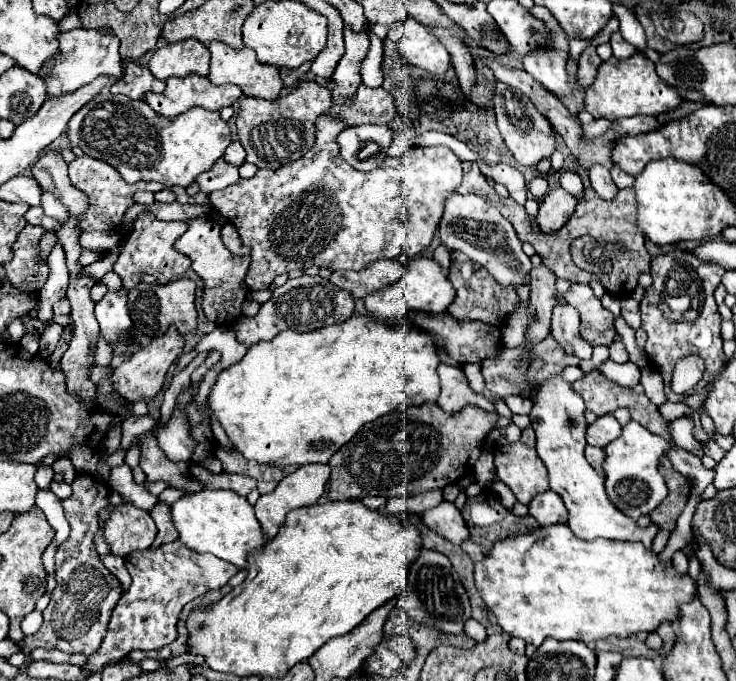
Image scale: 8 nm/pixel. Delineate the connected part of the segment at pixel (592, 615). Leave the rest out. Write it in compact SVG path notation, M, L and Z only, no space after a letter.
M567 523L537 529L527 535L513 535L495 543L489 555L475 563L475 585L487 609L495 615L497 625L511 637L521 637L535 647L545 637L591 643L609 635L629 637L641 631L657 631L663 621L673 623L679 617L679 605L687 603L695 593L695 583L689 575L679 575L673 567L663 567L655 553L645 551L643 543L583 541L573 535Z

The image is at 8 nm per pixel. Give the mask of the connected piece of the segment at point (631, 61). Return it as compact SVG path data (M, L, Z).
M635 53L629 59L615 59L603 61L593 85L585 91L585 109L595 119L621 119L621 117L633 117L633 115L661 115L667 111L673 111L681 103L677 91L673 87L667 87L655 73L655 63L651 63L645 55Z

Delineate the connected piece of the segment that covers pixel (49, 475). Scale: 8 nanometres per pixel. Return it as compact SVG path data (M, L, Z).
M41 467L37 469L37 475L35 475L35 483L41 487L41 489L49 489L49 483L53 481L53 469L51 467Z

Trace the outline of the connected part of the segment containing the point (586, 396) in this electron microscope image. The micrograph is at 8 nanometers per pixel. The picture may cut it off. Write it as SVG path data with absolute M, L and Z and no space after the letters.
M593 369L593 371L585 373L581 379L577 379L577 381L573 383L573 387L575 387L575 391L579 391L579 395L583 395L583 401L587 403L587 409L593 411L595 415L599 415L599 417L601 417L601 415L609 415L609 413L613 413L615 409L625 407L625 409L629 409L633 421L641 423L641 425L643 425L645 429L649 429L651 433L661 435L665 441L671 441L671 433L669 433L671 421L663 419L663 415L659 413L659 407L649 401L649 397L645 395L645 389L643 389L641 383L635 385L635 387L621 387L621 385L613 383L611 379L607 379L601 371Z

